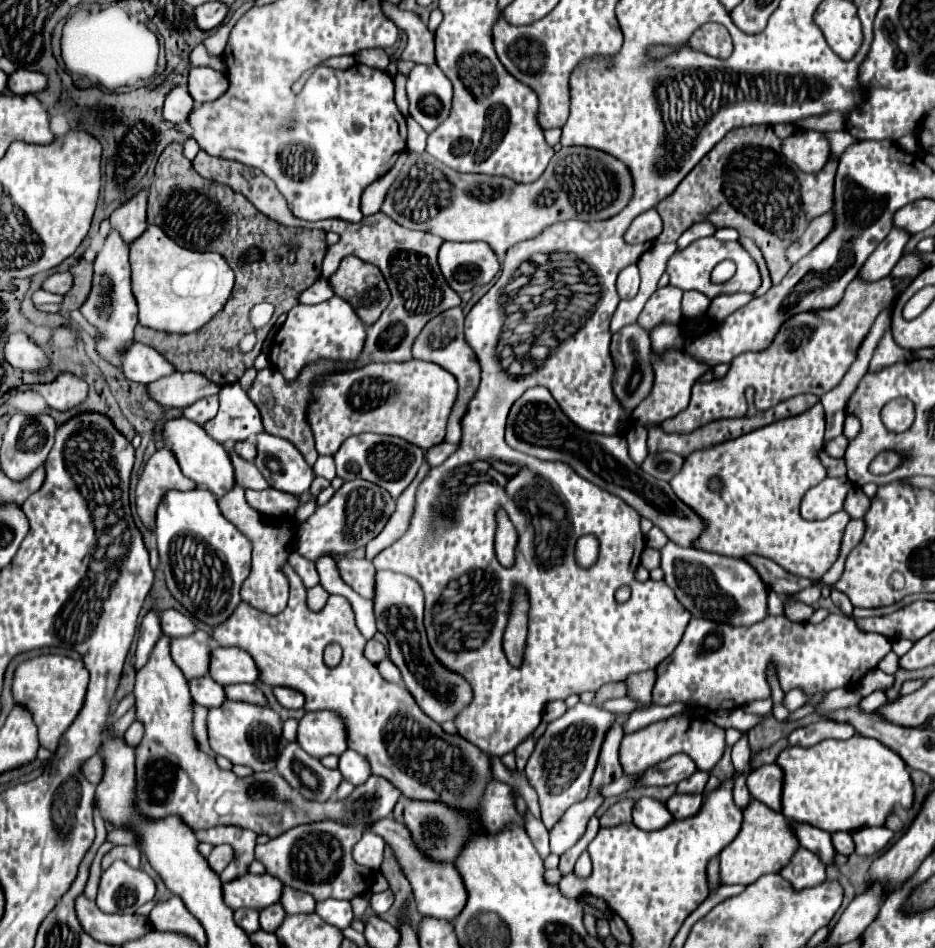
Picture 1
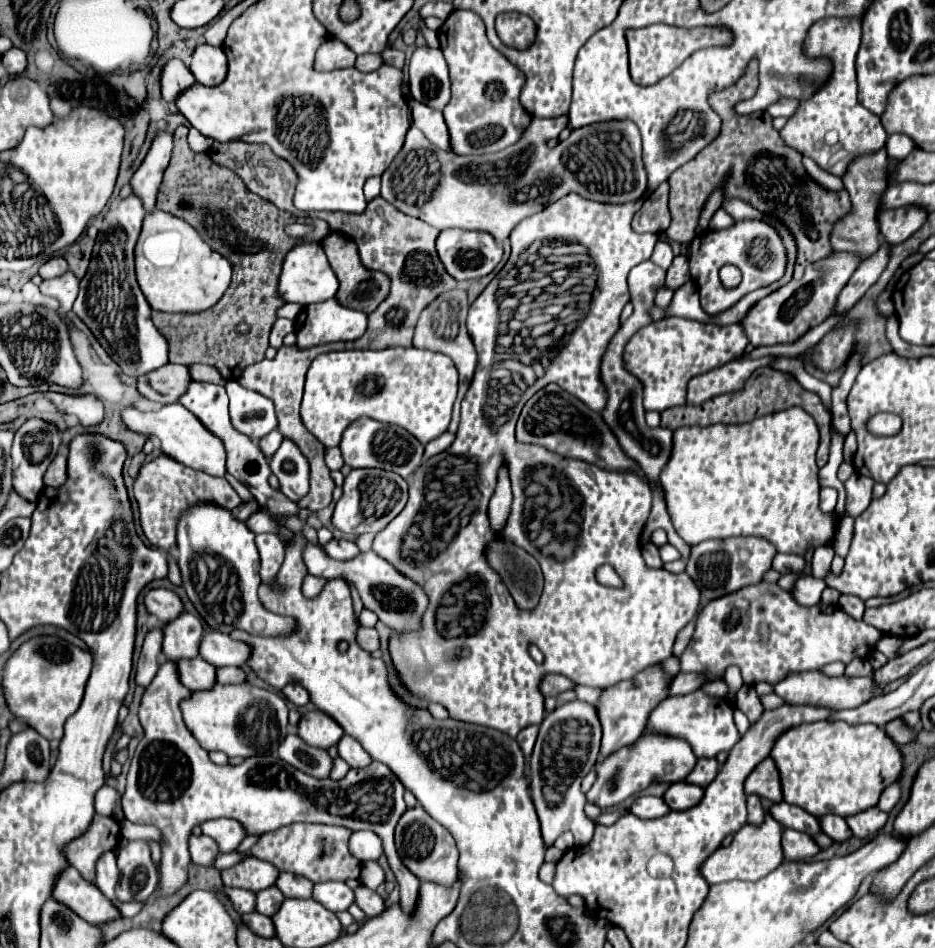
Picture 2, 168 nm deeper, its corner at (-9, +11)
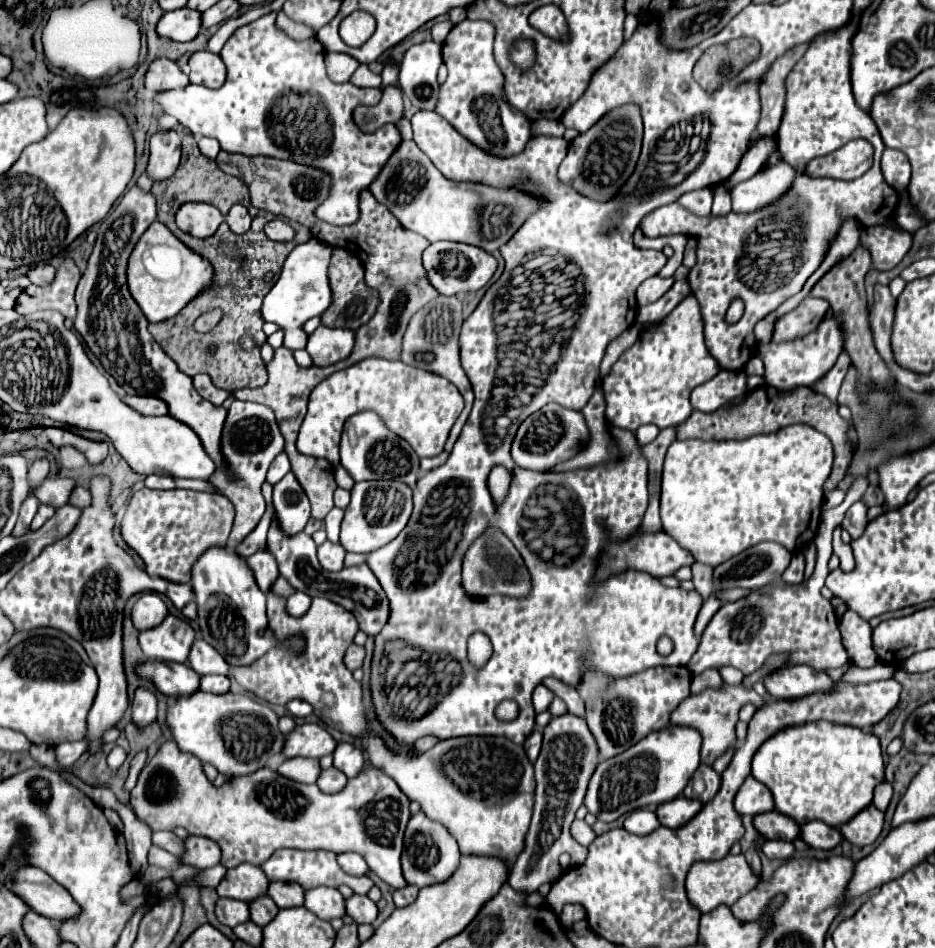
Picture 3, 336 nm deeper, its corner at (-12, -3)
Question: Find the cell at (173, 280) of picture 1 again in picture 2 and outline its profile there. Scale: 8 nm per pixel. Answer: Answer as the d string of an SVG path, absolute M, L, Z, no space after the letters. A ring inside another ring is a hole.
M153 210L145 216L143 220L143 230L135 246L135 272L137 272L137 282L153 310L161 312L203 312L211 308L227 290L231 282L231 264L225 256L215 252L201 236L197 236L197 230L185 220L169 216L167 212Z

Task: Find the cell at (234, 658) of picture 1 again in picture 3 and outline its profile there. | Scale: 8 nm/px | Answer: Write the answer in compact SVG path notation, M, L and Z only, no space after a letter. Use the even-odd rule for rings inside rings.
M204 640L194 642L188 660L190 660L190 666L200 676L206 676L206 674L224 674L224 676L228 676L228 672L230 672L230 664L222 658L222 654L212 650L212 646Z

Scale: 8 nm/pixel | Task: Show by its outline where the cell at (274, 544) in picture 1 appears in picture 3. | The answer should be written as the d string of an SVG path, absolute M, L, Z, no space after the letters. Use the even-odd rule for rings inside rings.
M268 550L252 554L248 558L248 566L252 566L256 582L258 582L260 590L264 590L264 592L268 592L274 586L276 578L280 576L278 574L278 562L276 562L276 558Z

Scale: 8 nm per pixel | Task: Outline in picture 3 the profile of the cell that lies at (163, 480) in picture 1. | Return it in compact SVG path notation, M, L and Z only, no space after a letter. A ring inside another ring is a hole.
M142 488L130 498L122 520L122 538L134 548L146 564L150 576L162 576L172 582L190 582L192 562L208 546L224 546L234 524L234 504L222 494L196 490L150 490Z

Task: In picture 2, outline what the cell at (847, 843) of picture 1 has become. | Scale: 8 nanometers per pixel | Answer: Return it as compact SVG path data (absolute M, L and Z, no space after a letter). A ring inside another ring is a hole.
M821 816L819 824L821 824L821 830L835 842L843 842L851 838L851 830L845 826L845 818L841 816Z

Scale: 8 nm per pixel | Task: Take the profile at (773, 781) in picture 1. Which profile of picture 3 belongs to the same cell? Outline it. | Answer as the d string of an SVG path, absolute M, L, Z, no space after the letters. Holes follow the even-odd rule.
M748 776L746 782L740 786L740 792L734 798L734 806L740 814L756 816L760 812L774 810L774 798L772 798L766 784Z

